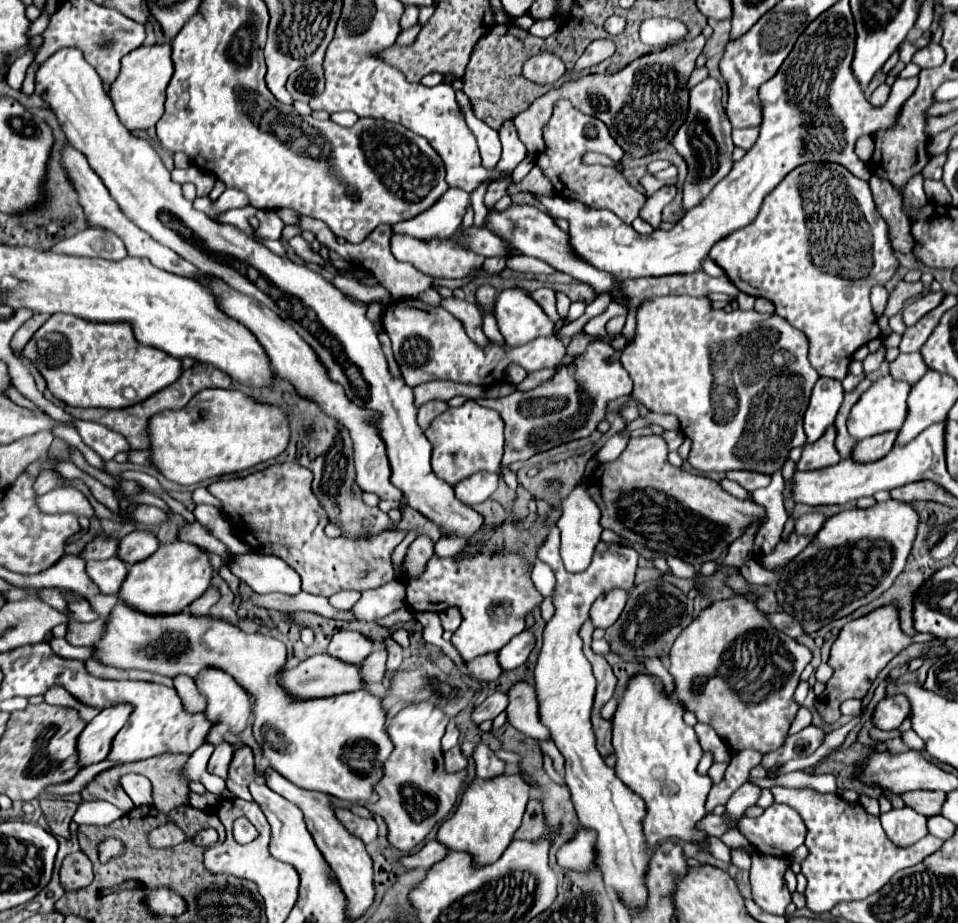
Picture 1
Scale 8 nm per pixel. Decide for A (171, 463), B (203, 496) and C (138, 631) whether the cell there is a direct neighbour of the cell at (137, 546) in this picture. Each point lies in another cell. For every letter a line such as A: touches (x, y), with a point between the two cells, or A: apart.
A: apart
B: apart
C: apart

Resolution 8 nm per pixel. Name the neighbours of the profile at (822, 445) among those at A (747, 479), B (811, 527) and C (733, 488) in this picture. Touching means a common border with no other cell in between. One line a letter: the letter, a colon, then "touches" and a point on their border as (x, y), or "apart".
A: apart
B: apart
C: apart

